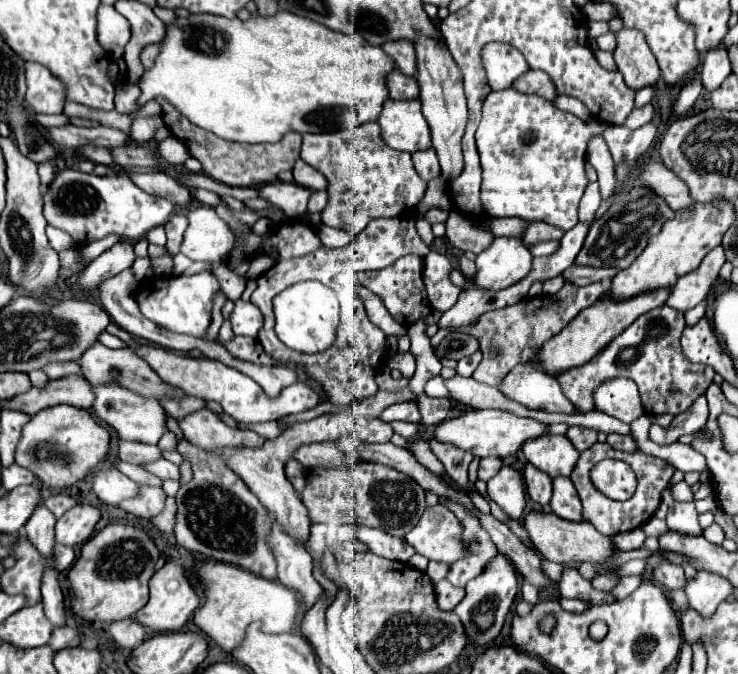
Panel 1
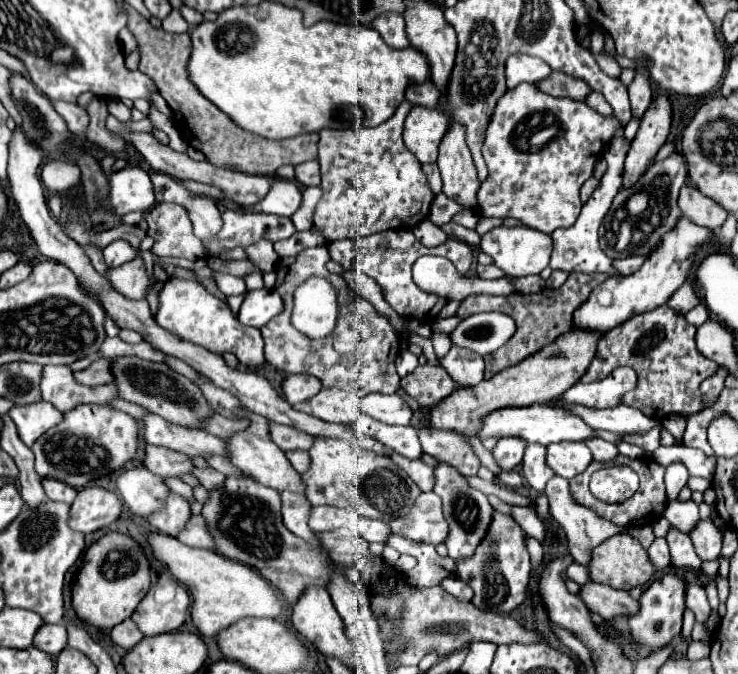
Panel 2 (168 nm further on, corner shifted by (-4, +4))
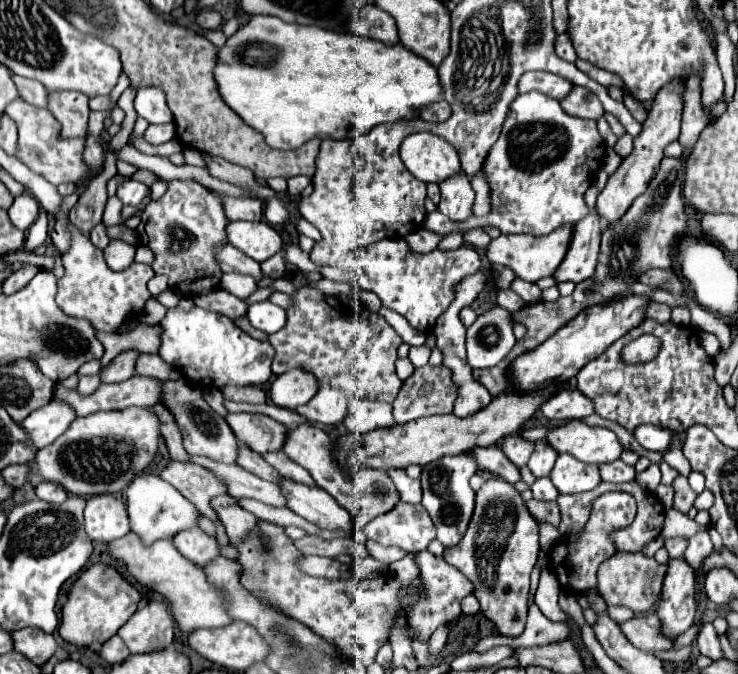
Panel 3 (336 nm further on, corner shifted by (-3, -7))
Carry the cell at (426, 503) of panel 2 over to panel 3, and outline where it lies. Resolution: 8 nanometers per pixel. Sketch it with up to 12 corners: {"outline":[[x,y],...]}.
{"outline":[[396,504],[362,530],[406,552],[426,550],[436,528],[420,504]]}

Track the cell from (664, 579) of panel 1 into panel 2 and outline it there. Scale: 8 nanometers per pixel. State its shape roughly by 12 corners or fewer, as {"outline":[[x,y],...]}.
{"outline":[[687,583],[685,605],[695,619],[705,623],[711,607],[705,589]]}

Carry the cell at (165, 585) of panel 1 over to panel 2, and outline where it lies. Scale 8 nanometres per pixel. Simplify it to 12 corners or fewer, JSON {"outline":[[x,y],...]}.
{"outline":[[159,575],[131,619],[143,635],[177,631],[191,597]]}

